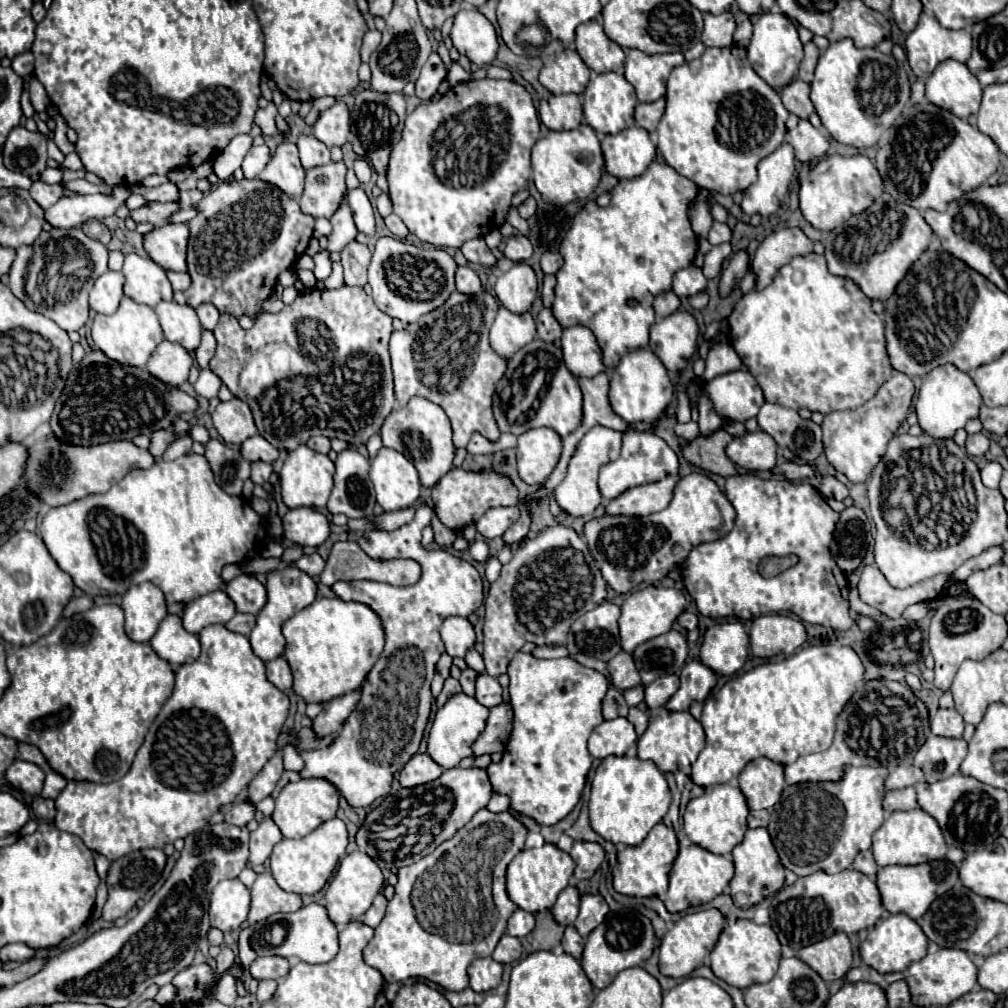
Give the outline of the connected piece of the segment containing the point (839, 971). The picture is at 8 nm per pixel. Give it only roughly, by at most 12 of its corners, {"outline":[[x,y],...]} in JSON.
{"outline":[[847,934],[799,948],[797,958],[825,982],[851,970]]}

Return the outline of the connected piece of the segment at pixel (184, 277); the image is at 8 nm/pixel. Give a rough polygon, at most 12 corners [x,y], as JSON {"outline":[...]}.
{"outline":[[167,272],[173,290],[191,286],[189,274]]}

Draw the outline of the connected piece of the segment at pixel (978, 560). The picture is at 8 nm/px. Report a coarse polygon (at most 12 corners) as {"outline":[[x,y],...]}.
{"outline":[[1001,546],[981,552],[955,572],[957,580],[965,580],[975,570],[997,564],[1003,558]]}

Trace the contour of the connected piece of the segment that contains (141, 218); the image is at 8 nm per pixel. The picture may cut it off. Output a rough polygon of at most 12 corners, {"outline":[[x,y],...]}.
{"outline":[[149,202],[131,210],[131,218],[161,226],[173,212],[177,202]]}

